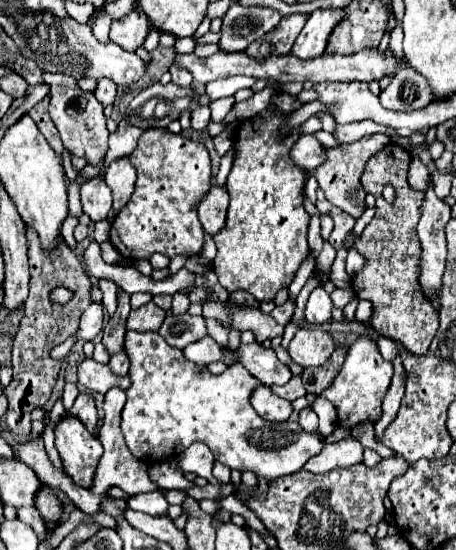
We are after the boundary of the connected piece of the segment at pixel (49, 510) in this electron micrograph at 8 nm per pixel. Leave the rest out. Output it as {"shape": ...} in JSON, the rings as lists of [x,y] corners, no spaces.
{"shape":[[[43,486],[41,492],[37,494],[37,508],[39,508],[41,516],[45,516],[45,518],[49,520],[49,528],[55,530],[57,520],[59,520],[59,516],[61,516],[61,504],[59,504],[59,500],[57,500],[45,486]]]}

